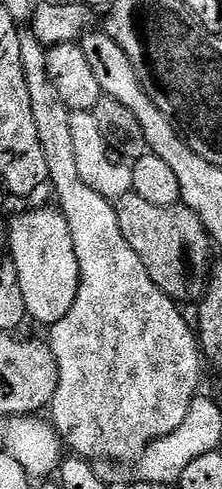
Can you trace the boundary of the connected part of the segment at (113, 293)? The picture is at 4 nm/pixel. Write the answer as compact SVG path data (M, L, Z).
M22 29L19 37L21 38L21 66L25 66L25 86L29 86L29 102L33 102L33 122L37 122L37 138L41 138L41 150L45 150L49 188L52 188L59 195L57 204L62 211L63 217L69 222L69 234L73 234L73 250L77 250L77 262L79 263L77 298L73 302L73 306L69 306L69 314L65 314L65 318L61 318L61 322L52 324L49 328L49 332L51 332L51 337L49 337L51 353L53 358L57 358L57 374L59 375L57 378L57 390L53 394L49 405L49 413L51 412L49 420L55 431L59 433L59 439L63 441L64 445L74 455L81 456L84 460L92 462L112 460L115 464L128 463L127 465L130 465L139 459L139 455L153 441L173 434L173 430L177 430L181 426L181 422L185 422L185 414L189 414L191 404L200 391L199 360L201 364L201 349L197 339L197 332L192 325L191 328L187 325L186 318L179 313L182 312L180 305L176 304L174 300L170 300L157 286L157 282L153 282L153 278L149 278L149 270L145 270L141 258L137 258L133 246L129 246L129 242L125 242L125 234L121 234L121 226L117 222L114 203L105 199L101 194L89 190L89 186L85 186L85 182L81 182L81 174L77 170L76 152L73 147L72 111L65 106L65 102L61 102L57 89L53 87L53 82L49 80L47 49L44 48L41 42L36 40L36 36L30 32L30 29Z

